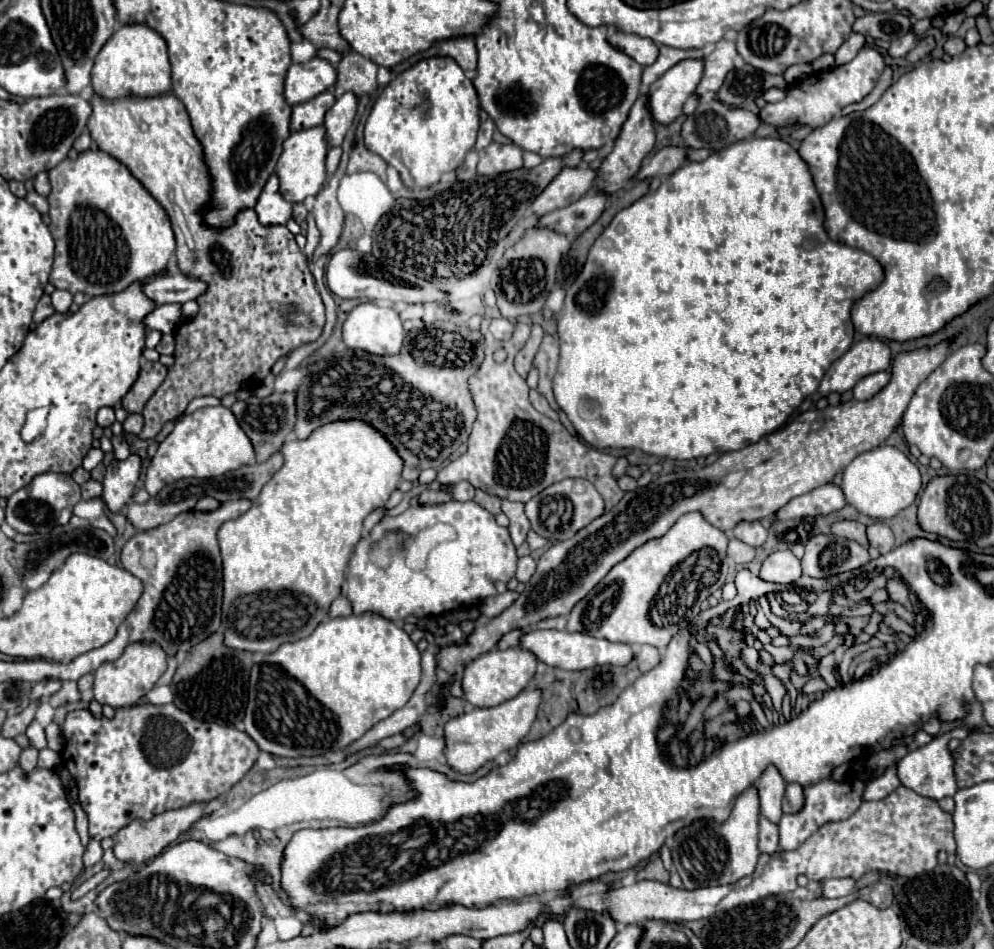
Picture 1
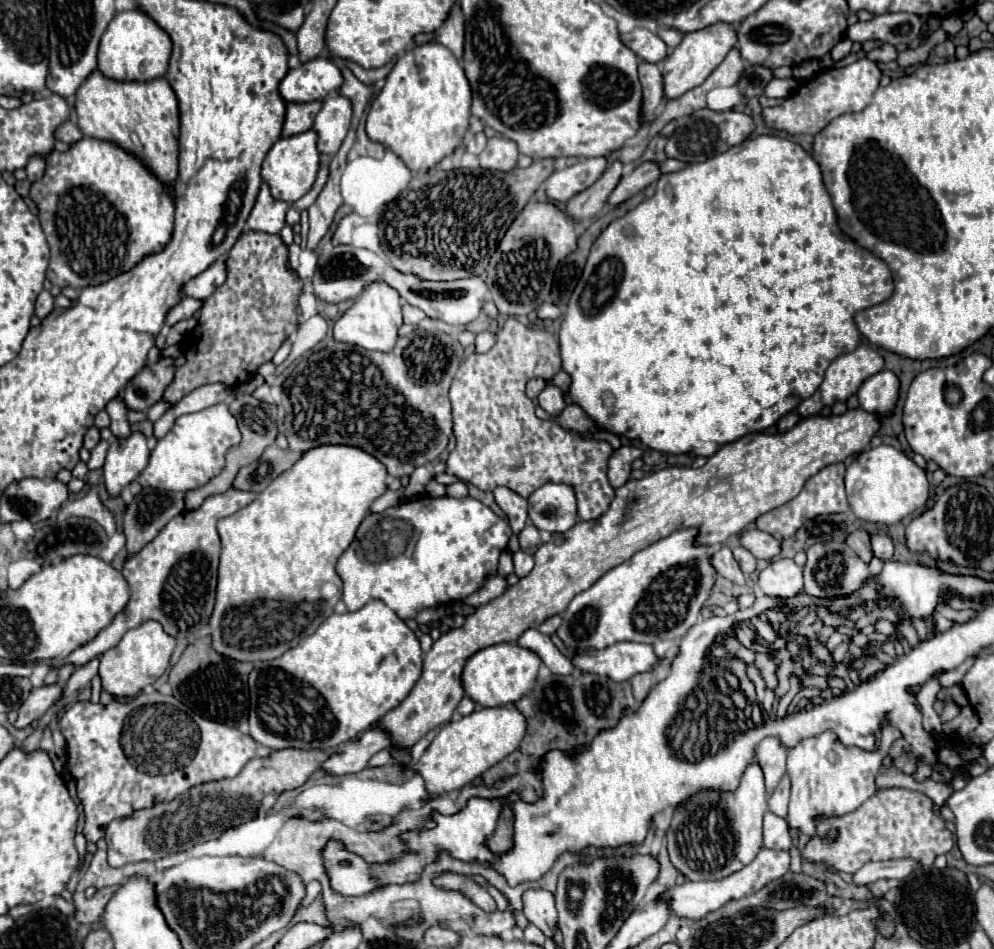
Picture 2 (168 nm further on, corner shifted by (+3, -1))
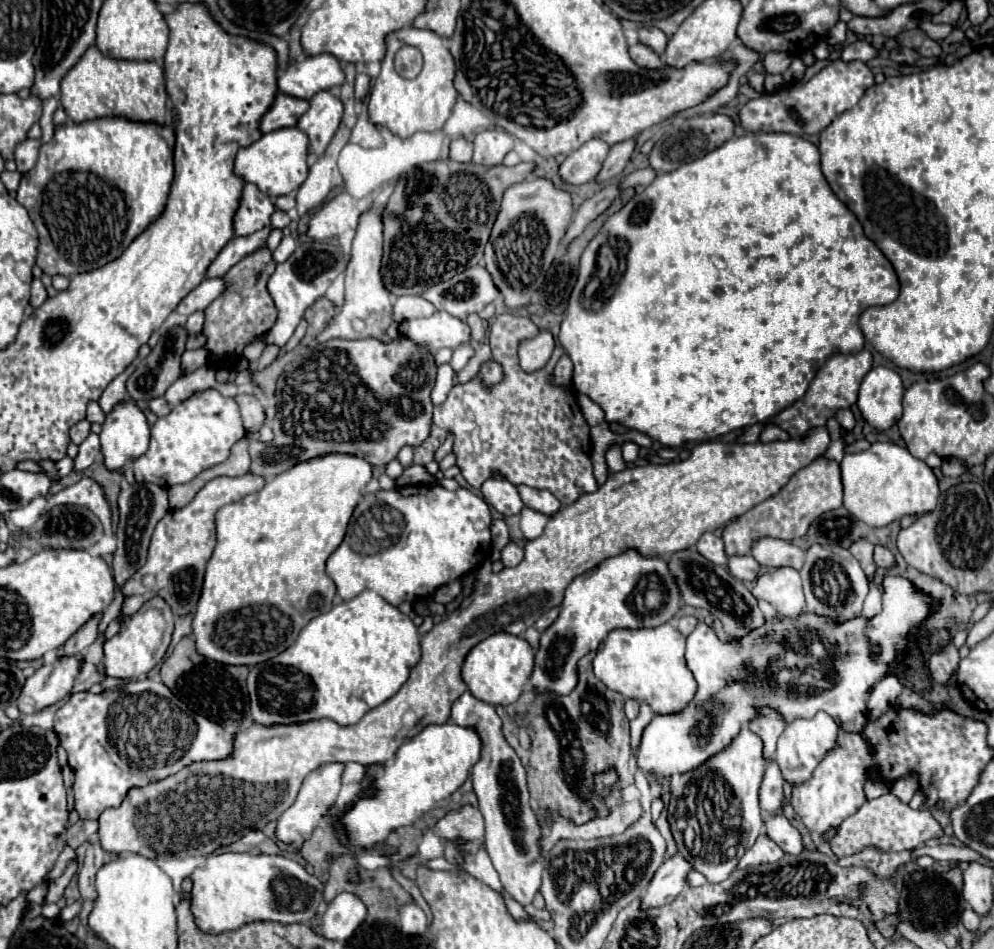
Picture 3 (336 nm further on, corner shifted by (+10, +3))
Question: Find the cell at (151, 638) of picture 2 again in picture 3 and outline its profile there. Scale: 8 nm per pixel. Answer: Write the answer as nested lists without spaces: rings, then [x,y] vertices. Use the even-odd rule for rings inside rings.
[[[163,599],[147,601],[131,619],[127,619],[121,625],[117,635],[111,637],[103,645],[105,675],[129,681],[129,679],[137,679],[137,677],[149,673],[165,657],[165,651],[171,643],[173,623],[175,623],[175,615],[173,615],[171,607],[167,607],[167,603],[163,603]]]

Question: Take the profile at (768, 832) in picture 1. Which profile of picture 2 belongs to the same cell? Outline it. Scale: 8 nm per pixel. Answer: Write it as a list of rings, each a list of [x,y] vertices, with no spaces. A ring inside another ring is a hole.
[[[766,813],[764,815],[764,847],[788,851],[790,845],[792,845],[792,837],[790,837],[786,819],[774,813]]]

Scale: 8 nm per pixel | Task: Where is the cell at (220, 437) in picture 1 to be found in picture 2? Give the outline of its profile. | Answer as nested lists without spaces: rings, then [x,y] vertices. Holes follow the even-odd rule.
[[[226,403],[212,405],[204,411],[182,415],[174,427],[158,439],[146,469],[138,481],[142,487],[154,487],[164,491],[190,491],[206,485],[224,467],[224,455],[232,445],[240,443],[240,429],[234,415],[230,415]]]

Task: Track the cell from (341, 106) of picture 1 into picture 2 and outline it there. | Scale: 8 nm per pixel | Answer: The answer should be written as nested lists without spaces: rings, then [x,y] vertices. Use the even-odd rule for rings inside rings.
[[[336,95],[322,101],[322,109],[314,119],[314,131],[318,133],[318,151],[336,153],[350,129],[352,105],[346,97]]]

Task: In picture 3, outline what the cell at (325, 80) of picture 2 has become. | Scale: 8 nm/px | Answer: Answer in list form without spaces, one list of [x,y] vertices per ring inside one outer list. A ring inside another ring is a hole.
[[[313,55],[301,63],[291,63],[279,77],[279,91],[299,99],[311,99],[323,89],[331,89],[343,83],[343,71],[339,61],[329,55]]]

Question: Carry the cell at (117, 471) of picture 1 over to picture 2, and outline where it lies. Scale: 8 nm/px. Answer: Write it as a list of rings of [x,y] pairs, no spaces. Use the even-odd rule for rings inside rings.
[[[132,431],[128,437],[110,443],[104,463],[104,483],[110,495],[118,495],[122,487],[134,481],[150,459],[150,449],[144,433]]]

